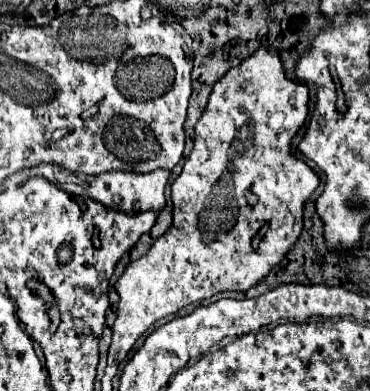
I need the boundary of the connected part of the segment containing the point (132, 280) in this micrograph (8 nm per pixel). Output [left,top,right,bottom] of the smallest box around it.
[108,49,320,373]

